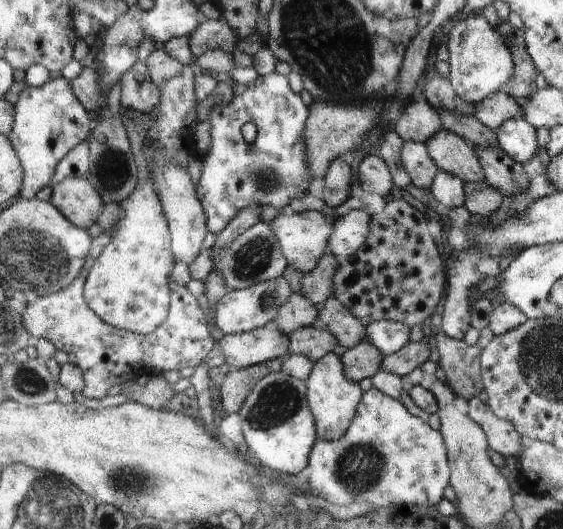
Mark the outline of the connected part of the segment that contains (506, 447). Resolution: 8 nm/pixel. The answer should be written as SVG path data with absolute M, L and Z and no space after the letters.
M479 396L469 401L468 415L485 433L489 447L505 458L519 458L523 452L522 439L507 419L499 418Z

